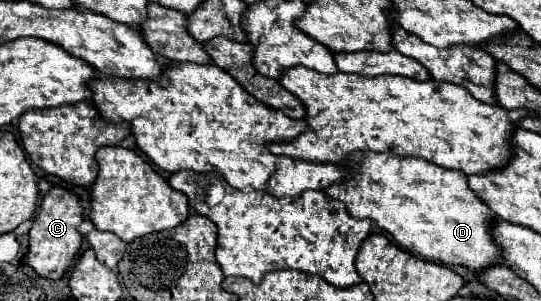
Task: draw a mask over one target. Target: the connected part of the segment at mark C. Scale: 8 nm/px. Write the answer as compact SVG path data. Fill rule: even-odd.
M52 187L40 205L40 213L36 215L32 229L30 229L30 247L28 247L28 255L26 261L30 263L30 267L46 277L46 279L62 279L64 273L72 267L72 263L78 259L78 251L82 245L82 235L78 233L78 225L82 223L82 205L80 199L62 189L62 187Z

